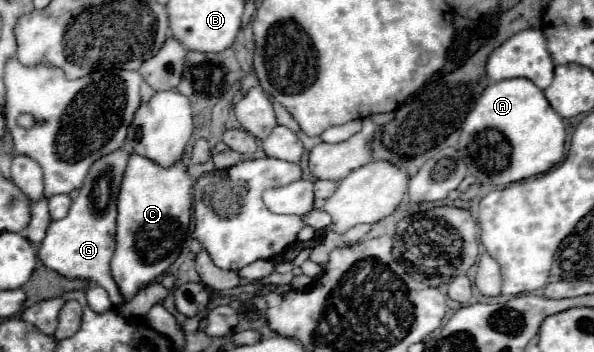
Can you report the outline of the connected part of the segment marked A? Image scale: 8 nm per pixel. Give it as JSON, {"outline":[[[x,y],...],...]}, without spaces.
{"outline":[[[512,78],[486,86],[460,128],[460,156],[468,172],[482,184],[506,186],[544,174],[564,158],[564,120],[552,110],[544,92],[528,78]]]}

